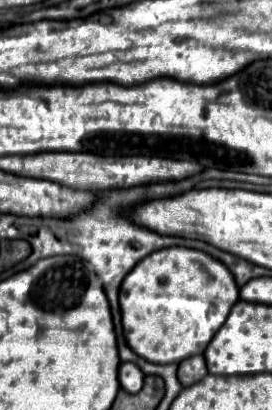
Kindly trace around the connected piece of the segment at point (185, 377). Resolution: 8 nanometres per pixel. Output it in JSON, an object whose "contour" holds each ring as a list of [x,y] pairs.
{"contour":[[[193,355],[191,359],[183,359],[183,363],[179,363],[179,381],[183,383],[183,387],[197,383],[205,375],[207,375],[207,367],[203,355]]]}

